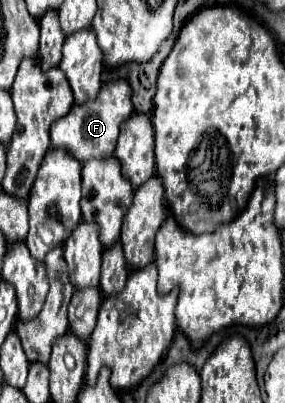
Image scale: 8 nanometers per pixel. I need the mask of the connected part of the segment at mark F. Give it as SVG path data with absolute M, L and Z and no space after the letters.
M125 80L107 82L99 90L99 98L95 102L73 106L67 116L59 118L51 124L51 148L65 148L79 162L87 162L91 158L111 158L117 146L119 126L133 114L131 104L131 88Z

